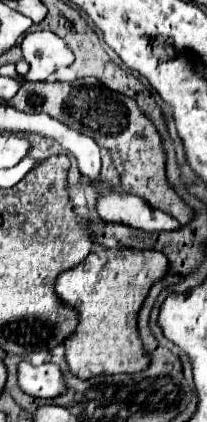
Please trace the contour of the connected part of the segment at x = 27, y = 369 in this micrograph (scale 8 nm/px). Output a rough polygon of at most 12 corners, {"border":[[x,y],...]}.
{"border":[[53,363],[17,367],[17,383],[37,399],[65,391],[61,369]]}

